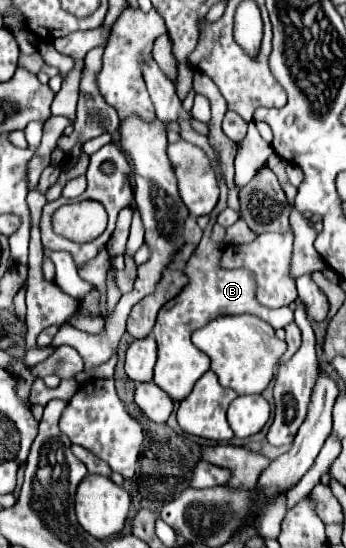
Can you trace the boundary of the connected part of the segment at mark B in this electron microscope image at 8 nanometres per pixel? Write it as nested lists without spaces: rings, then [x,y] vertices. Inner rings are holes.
[[[210,218],[209,226],[203,232],[203,240],[199,242],[195,254],[185,266],[189,284],[181,290],[179,296],[169,300],[159,310],[157,324],[153,328],[157,340],[157,364],[153,382],[177,402],[183,400],[191,392],[193,384],[209,370],[209,356],[191,344],[193,330],[205,326],[207,322],[223,314],[255,314],[261,320],[269,322],[274,329],[283,328],[294,320],[294,313],[288,306],[270,309],[255,300],[255,280],[251,272],[221,268],[222,248],[209,240],[209,232],[215,223],[216,218]]]

